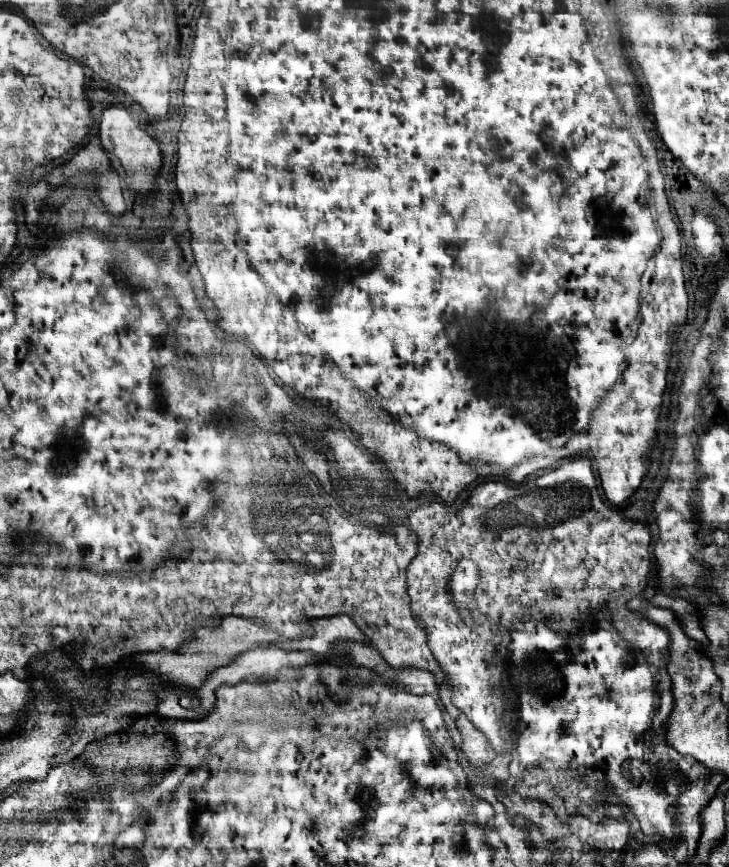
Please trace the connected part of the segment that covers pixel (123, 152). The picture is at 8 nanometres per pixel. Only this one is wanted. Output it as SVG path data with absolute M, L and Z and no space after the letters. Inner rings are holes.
M111 103L101 111L99 139L101 139L103 149L113 153L115 157L119 157L121 165L129 173L127 179L125 179L129 189L135 189L139 193L155 189L155 177L157 177L157 173L161 169L161 151L159 151L157 141L145 129L141 129L141 125L137 123L137 119L133 117L133 113L129 111L127 105Z

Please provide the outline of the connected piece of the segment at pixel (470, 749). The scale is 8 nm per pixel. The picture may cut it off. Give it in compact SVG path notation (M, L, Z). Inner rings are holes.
M463 715L457 717L457 727L463 735L463 747L461 749L471 763L479 763L479 765L489 763L495 757L485 735L471 721L467 721Z

